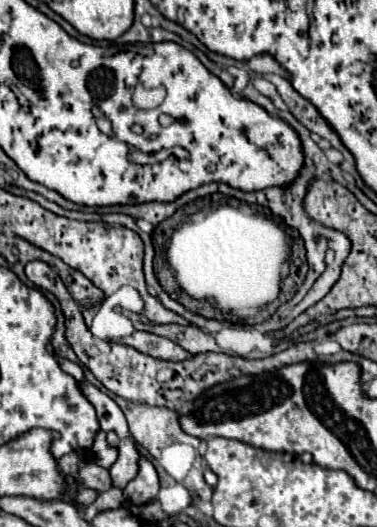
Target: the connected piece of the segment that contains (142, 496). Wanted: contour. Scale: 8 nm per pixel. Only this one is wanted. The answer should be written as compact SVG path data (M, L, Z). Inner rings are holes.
M140 457L138 475L123 489L124 499L137 505L145 504L153 501L159 490L160 481L154 465L146 457Z

